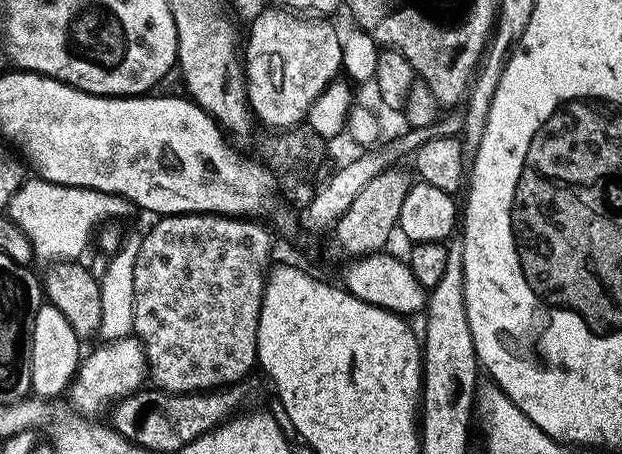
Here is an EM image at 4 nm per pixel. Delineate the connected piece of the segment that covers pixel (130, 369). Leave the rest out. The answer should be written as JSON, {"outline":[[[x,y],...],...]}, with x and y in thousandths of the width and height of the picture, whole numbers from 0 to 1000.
{"outline":[[[217,740],[196,742],[191,749],[164,753],[141,784],[129,793],[127,813],[111,850],[114,888],[132,916],[146,919],[169,892],[185,888],[232,850],[236,835],[238,806],[232,764]]]}

